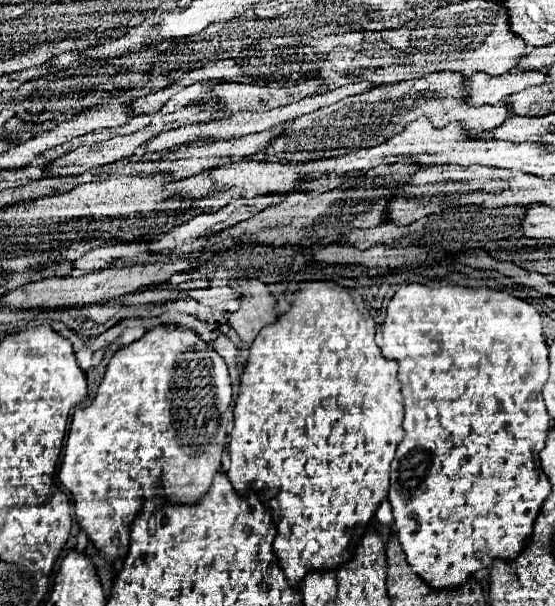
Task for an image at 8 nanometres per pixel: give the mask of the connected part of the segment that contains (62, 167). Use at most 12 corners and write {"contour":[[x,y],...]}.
{"contour":[[153,119],[145,129],[81,145],[49,165],[79,175],[129,159],[137,147],[175,125]]}

